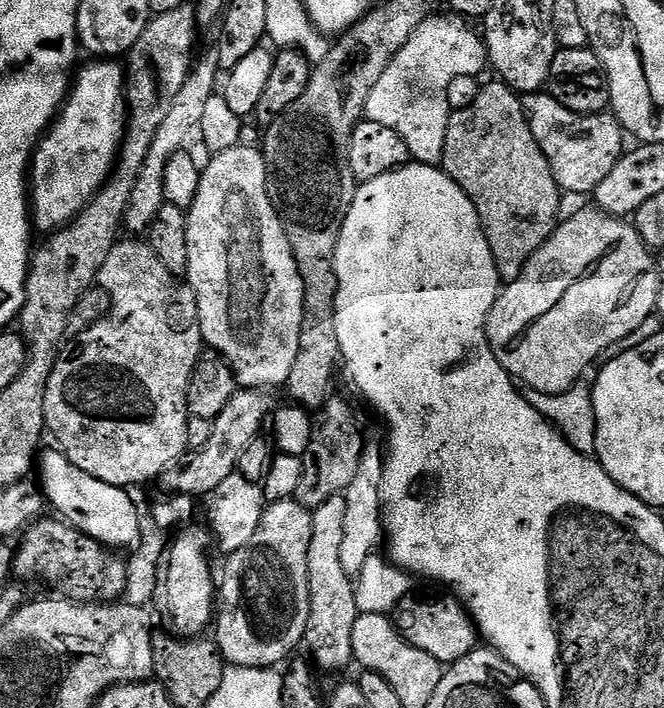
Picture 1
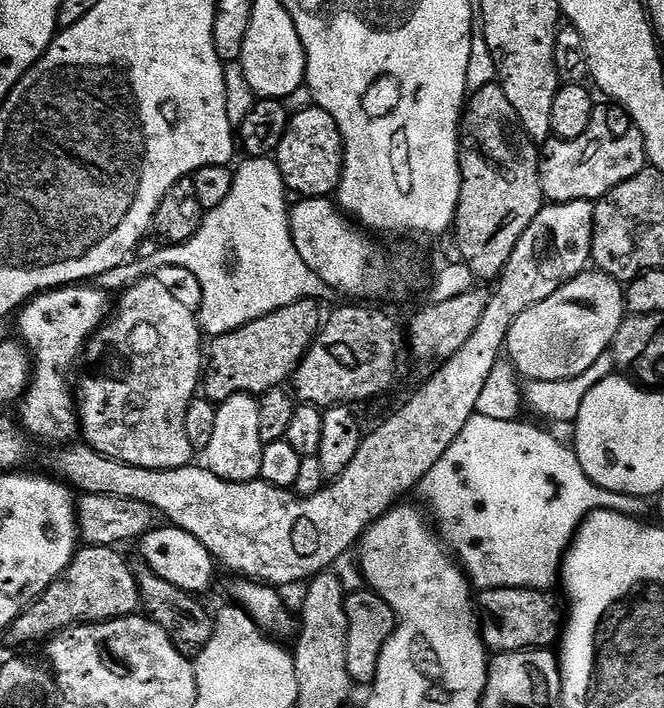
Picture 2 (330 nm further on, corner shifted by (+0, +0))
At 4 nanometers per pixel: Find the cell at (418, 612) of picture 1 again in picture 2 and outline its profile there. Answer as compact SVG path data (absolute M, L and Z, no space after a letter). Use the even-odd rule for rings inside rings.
M538 588L483 589L478 596L478 621L480 637L489 653L551 649L561 639L566 612L548 595L552 594Z

